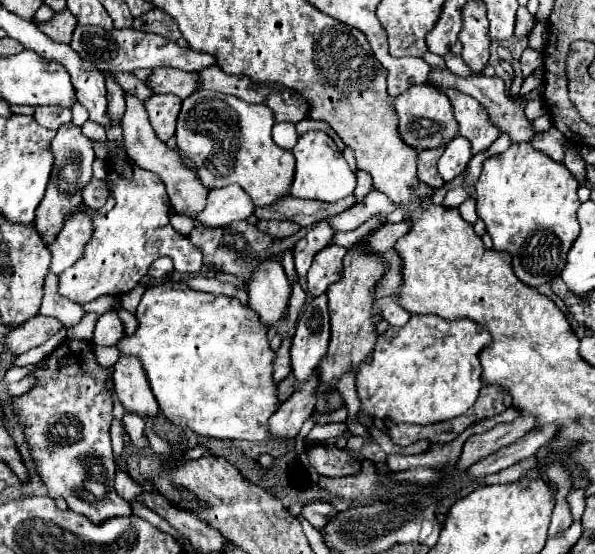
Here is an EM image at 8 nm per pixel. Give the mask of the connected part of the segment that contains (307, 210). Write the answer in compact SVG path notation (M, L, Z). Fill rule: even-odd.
M351 194L345 200L339 200L335 204L323 204L319 200L301 200L301 198L287 196L285 200L281 200L279 204L273 204L271 208L257 208L255 216L261 220L263 218L269 218L269 220L283 218L283 220L291 220L291 222L305 228L305 226L311 226L319 220L341 214L343 210L351 208L355 204L355 200L357 200L355 194Z

